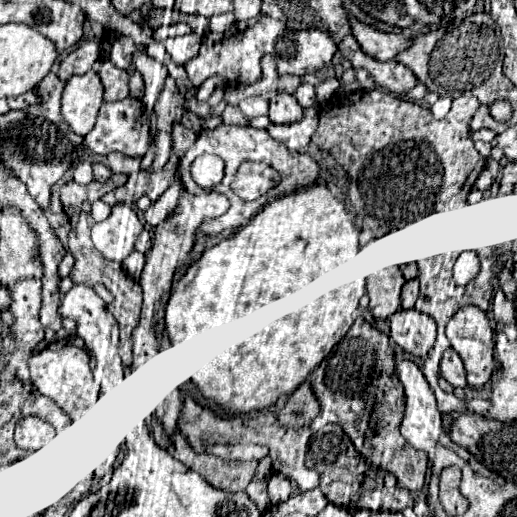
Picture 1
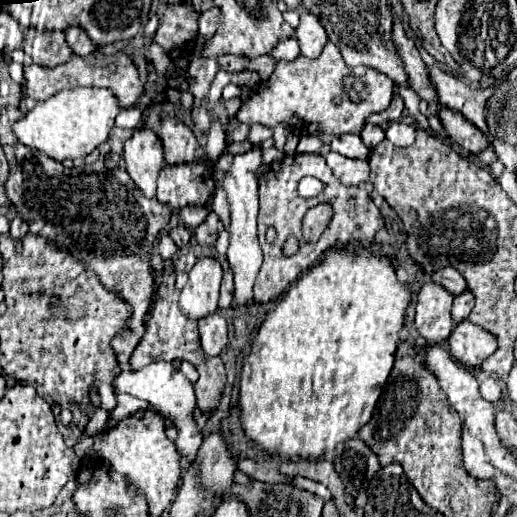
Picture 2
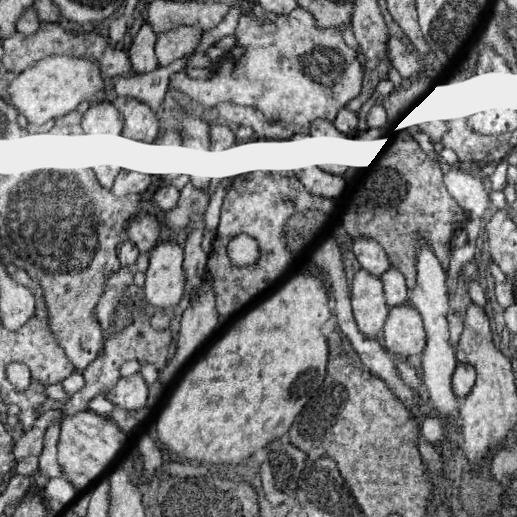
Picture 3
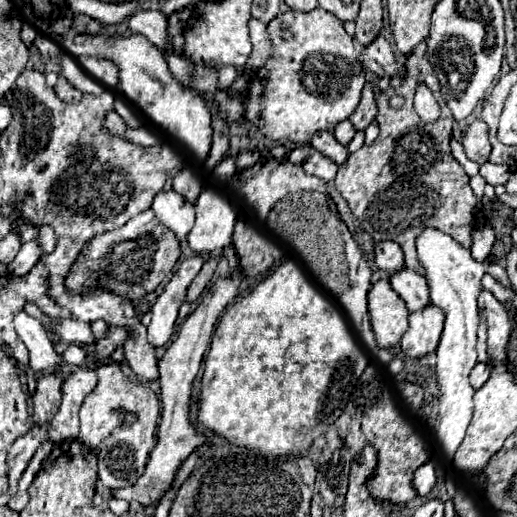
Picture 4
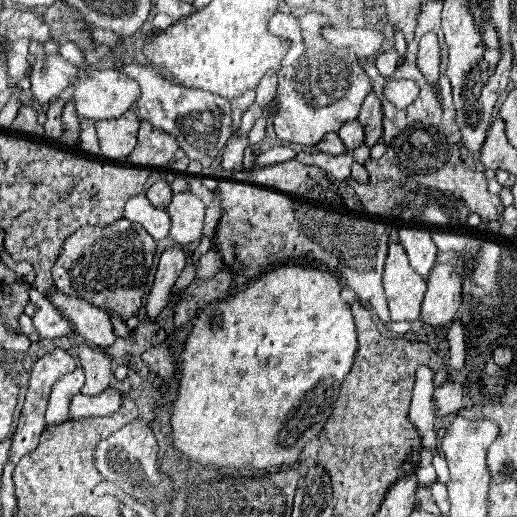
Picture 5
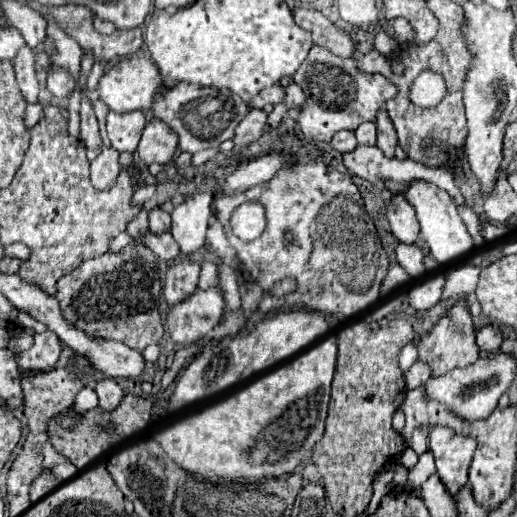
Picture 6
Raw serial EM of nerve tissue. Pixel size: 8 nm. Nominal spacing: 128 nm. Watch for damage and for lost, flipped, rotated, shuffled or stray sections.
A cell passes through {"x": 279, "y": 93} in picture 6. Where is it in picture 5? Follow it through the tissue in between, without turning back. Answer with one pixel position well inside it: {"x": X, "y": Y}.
{"x": 238, "y": 106}

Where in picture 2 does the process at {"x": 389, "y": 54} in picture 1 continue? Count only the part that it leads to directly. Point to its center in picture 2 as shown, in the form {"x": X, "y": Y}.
{"x": 417, "y": 71}

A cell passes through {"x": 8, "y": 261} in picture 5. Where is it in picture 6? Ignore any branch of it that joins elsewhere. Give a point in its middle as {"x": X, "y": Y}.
{"x": 43, "y": 356}

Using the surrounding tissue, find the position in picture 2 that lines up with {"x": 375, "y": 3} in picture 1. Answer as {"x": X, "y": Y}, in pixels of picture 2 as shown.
{"x": 432, "y": 47}

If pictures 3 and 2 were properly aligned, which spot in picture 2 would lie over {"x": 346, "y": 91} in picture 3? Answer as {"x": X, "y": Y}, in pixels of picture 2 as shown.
{"x": 371, "y": 107}

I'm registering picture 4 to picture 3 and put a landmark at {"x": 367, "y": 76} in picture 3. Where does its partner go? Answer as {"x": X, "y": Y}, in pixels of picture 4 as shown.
{"x": 372, "y": 89}

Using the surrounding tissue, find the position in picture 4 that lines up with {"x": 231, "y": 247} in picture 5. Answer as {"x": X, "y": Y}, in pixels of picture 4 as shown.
{"x": 249, "y": 246}

